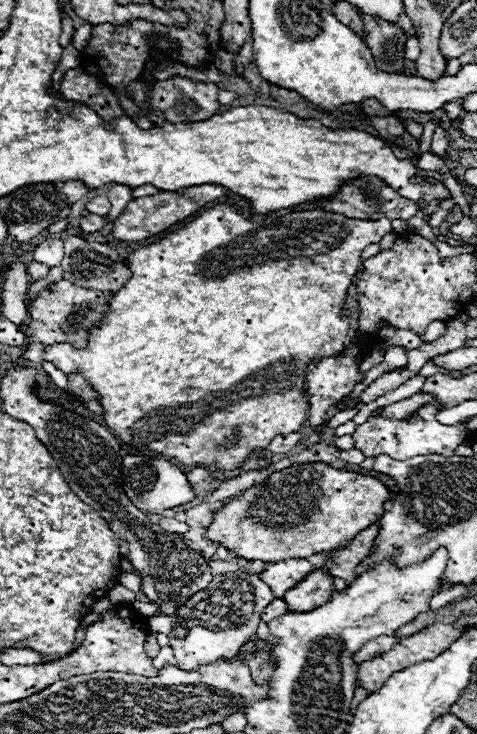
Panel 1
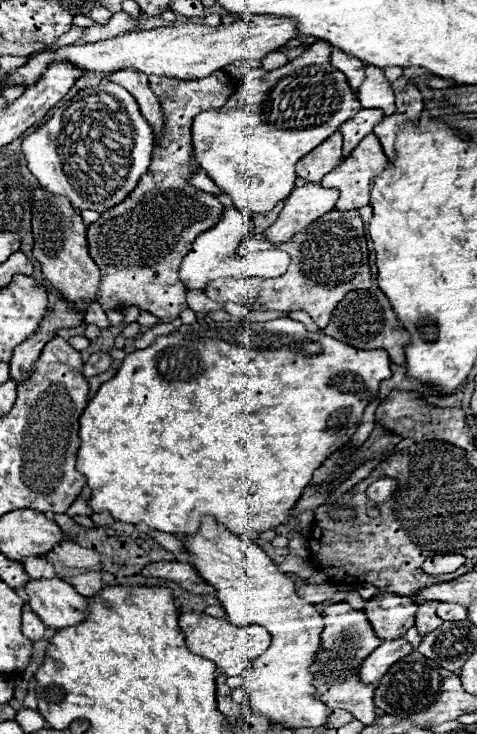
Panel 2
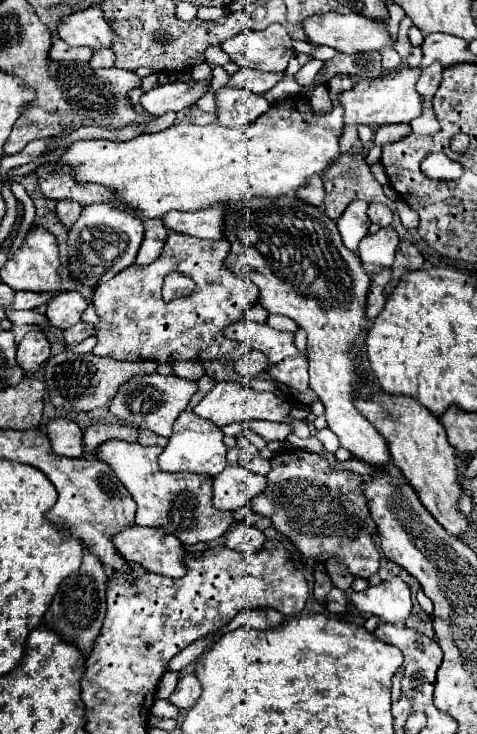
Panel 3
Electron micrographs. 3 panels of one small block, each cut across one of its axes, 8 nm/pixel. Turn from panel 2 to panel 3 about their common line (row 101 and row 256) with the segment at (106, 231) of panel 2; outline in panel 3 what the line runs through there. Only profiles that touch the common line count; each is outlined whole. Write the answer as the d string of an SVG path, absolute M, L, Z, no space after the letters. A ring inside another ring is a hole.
M170 232L160 258L156 258L148 266L128 266L118 272L112 280L102 282L94 292L94 308L100 316L100 324L96 326L96 356L110 356L114 360L156 360L156 362L174 362L174 360L240 360L250 348L236 340L226 338L222 332L226 326L244 316L244 312L258 302L258 288L250 280L236 276L226 268L226 256L230 252L228 240L200 240L188 234ZM172 270L180 270L196 282L196 290L184 298L176 298L172 302L162 300L162 282L166 274Z

